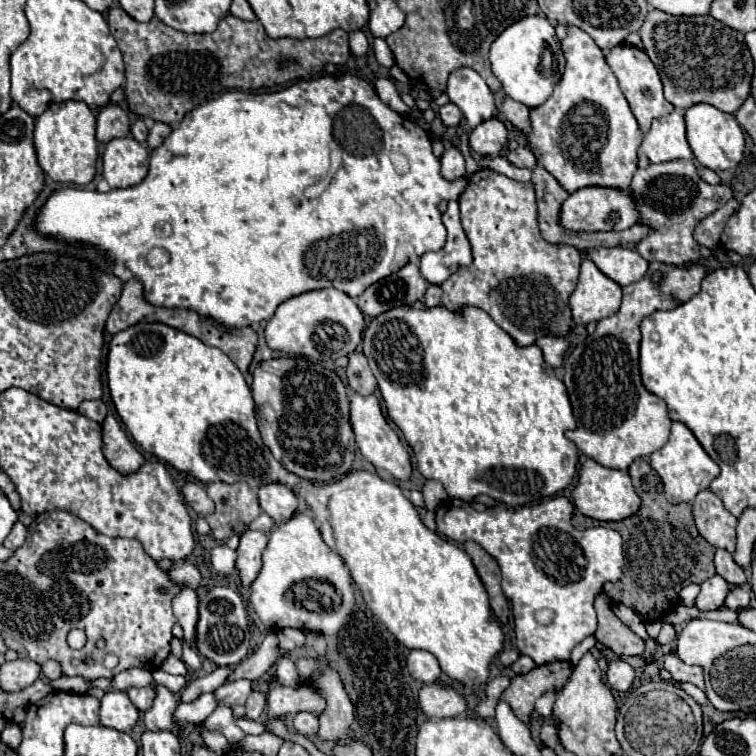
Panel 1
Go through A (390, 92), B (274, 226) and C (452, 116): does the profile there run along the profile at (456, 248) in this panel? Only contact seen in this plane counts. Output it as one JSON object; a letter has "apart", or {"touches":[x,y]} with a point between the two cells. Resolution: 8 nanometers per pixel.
{"A":"apart","B":{"touches":[445,240]},"C":"apart"}

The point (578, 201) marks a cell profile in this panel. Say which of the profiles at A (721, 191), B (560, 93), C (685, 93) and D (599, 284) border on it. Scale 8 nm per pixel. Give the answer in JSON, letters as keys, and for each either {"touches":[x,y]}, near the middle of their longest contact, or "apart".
{"A":{"touches":[634,205]},"B":{"touches":[601,187]},"C":"apart","D":"apart"}

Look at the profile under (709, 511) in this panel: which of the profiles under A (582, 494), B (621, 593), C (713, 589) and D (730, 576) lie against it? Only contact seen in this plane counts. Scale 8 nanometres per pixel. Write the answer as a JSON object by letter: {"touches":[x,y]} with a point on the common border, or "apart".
{"A":"apart","B":{"touches":[698,529]},"C":"apart","D":{"touches":[725,549]}}

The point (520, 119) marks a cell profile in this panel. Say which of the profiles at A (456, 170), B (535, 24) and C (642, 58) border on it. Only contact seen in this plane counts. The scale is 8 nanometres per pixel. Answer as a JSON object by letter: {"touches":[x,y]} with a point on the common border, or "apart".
{"A":"apart","B":{"touches":[517,101]},"C":"apart"}

